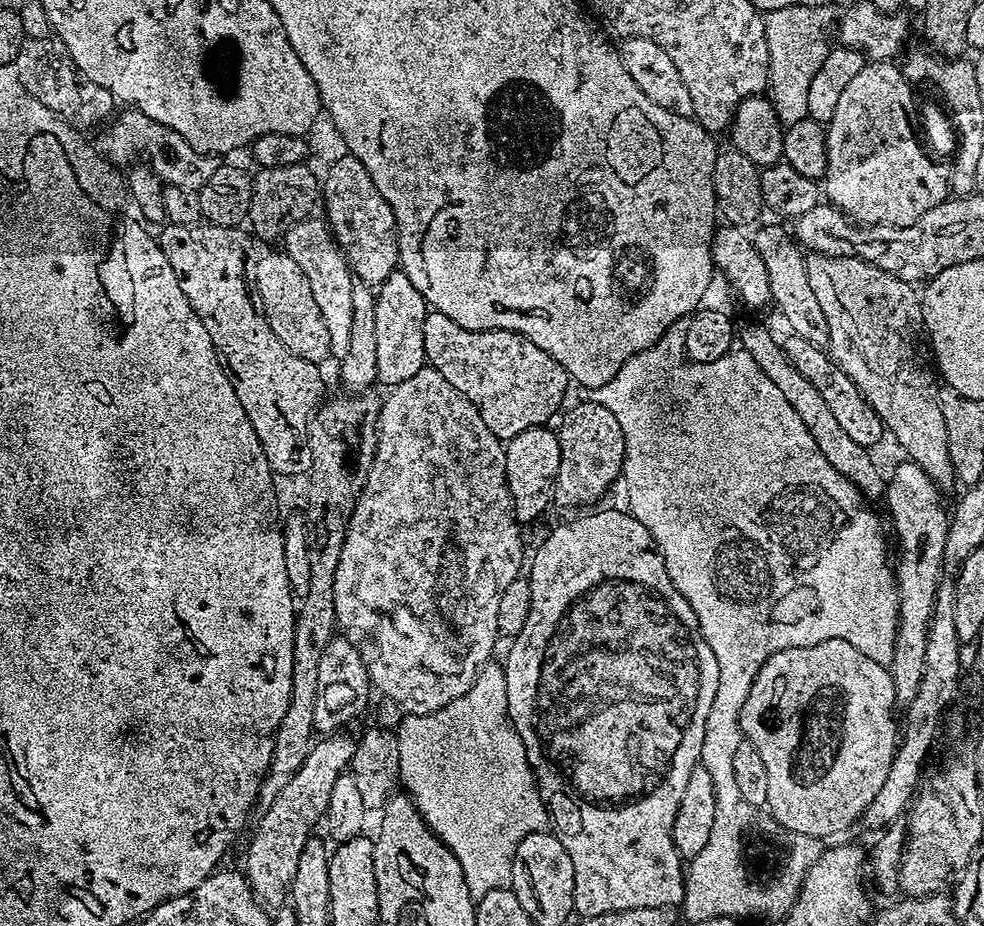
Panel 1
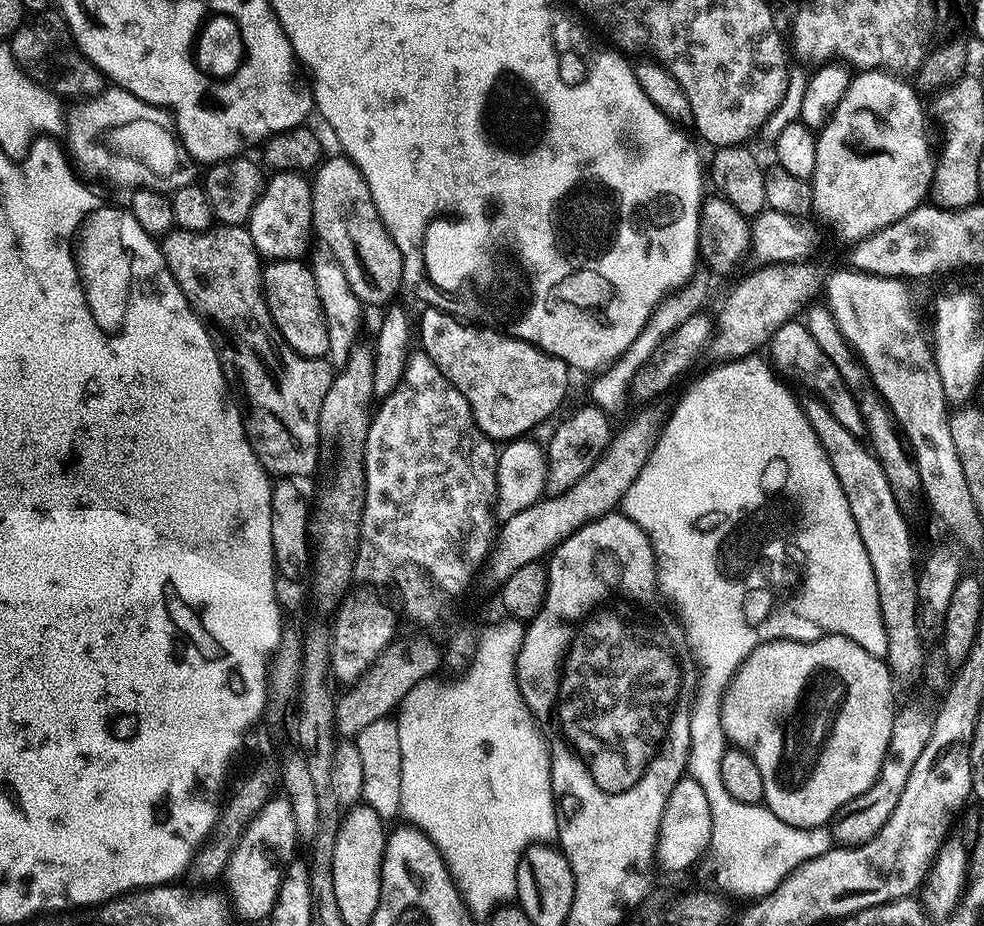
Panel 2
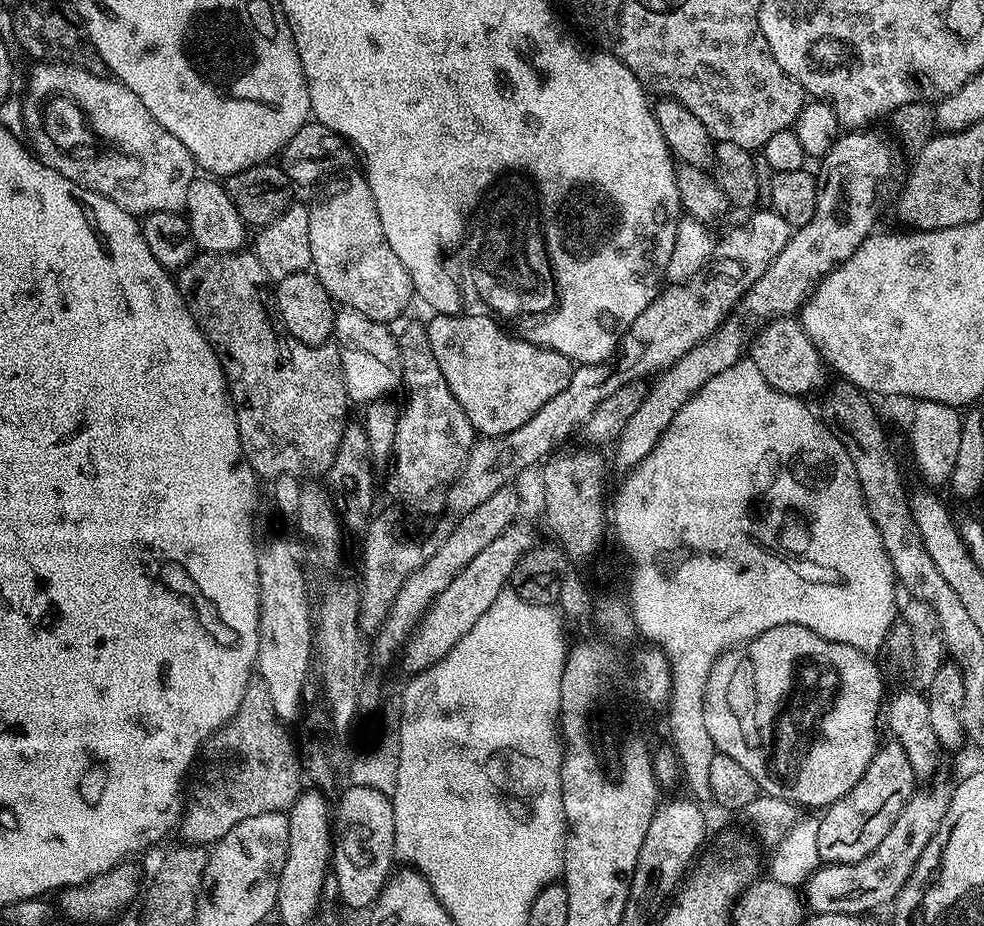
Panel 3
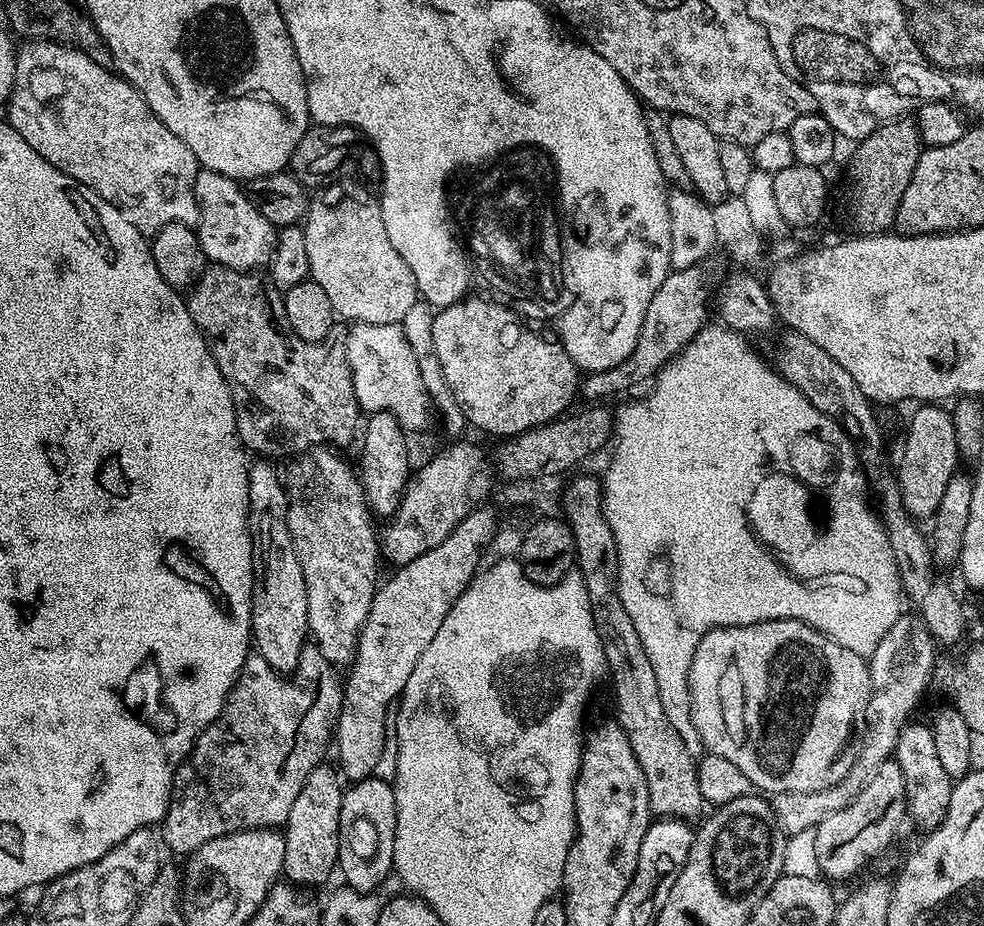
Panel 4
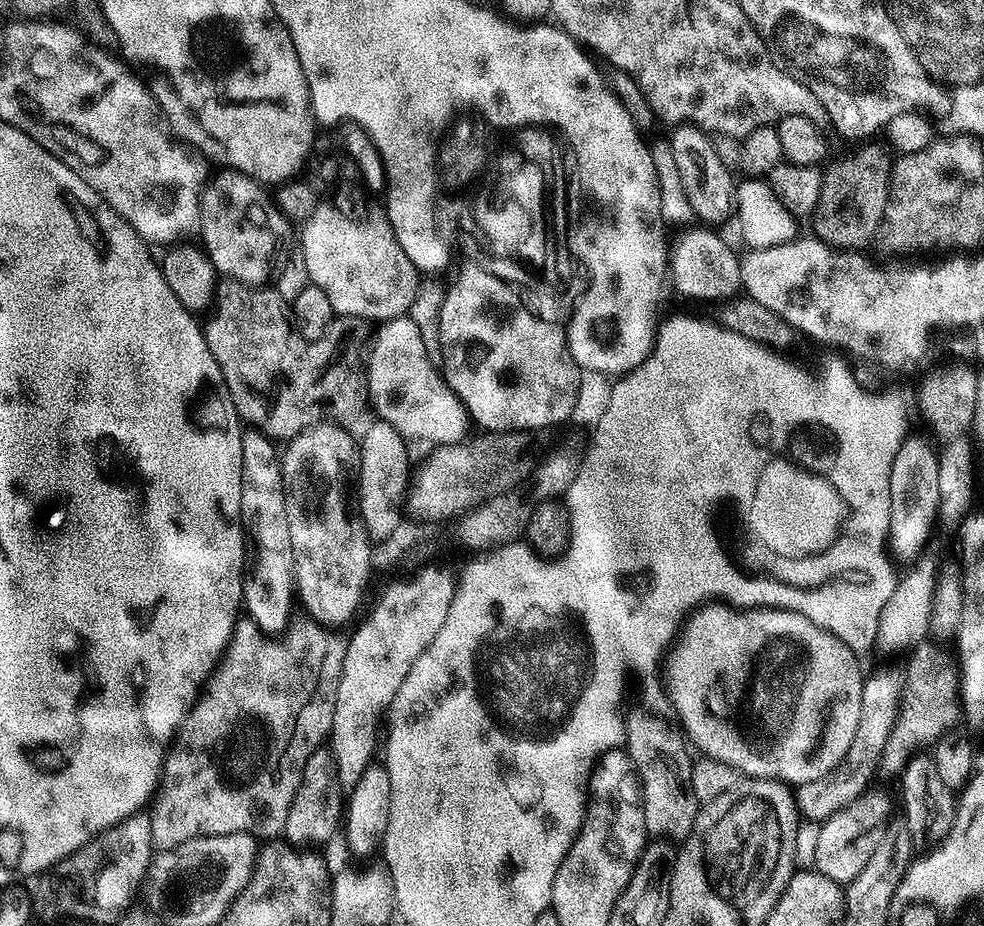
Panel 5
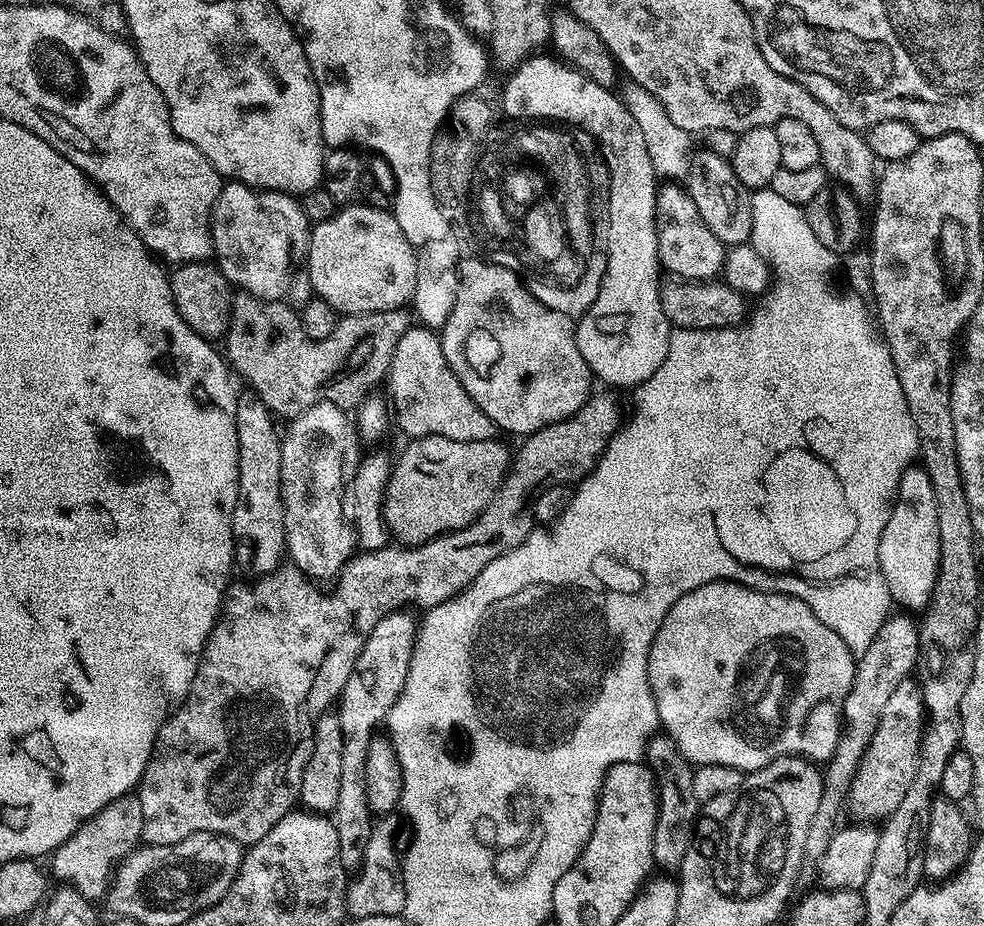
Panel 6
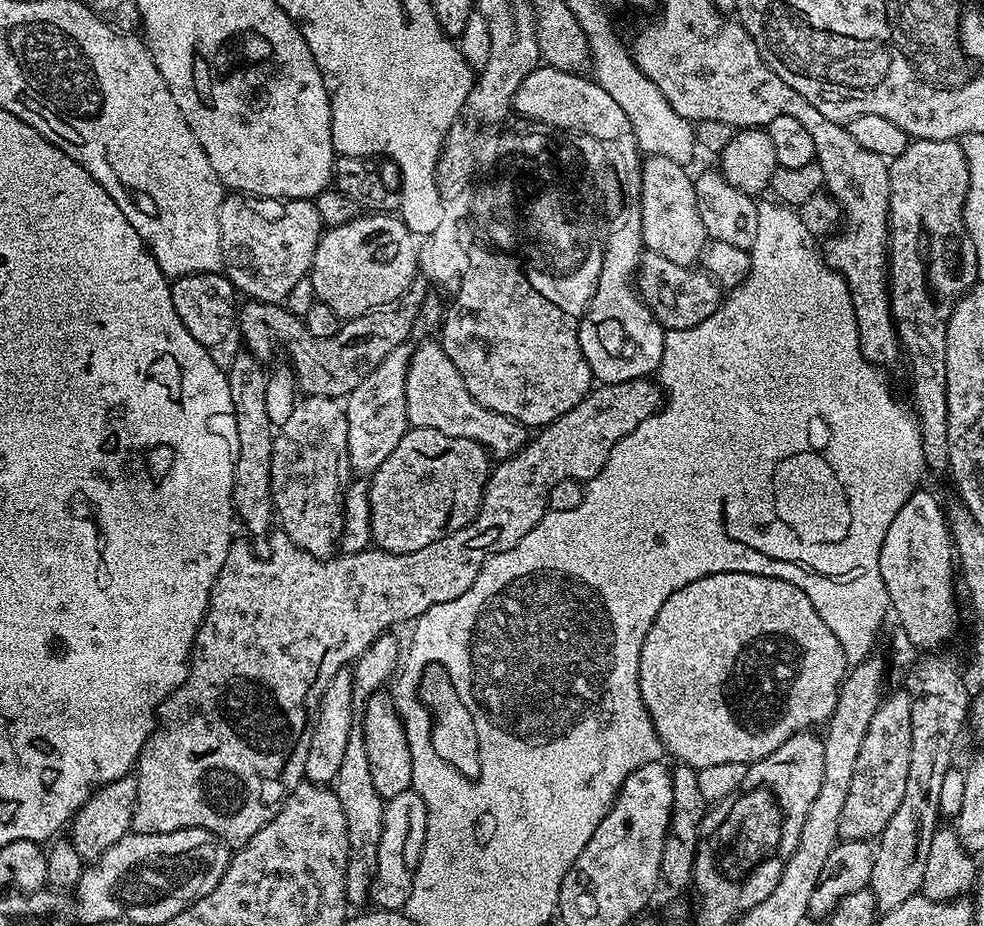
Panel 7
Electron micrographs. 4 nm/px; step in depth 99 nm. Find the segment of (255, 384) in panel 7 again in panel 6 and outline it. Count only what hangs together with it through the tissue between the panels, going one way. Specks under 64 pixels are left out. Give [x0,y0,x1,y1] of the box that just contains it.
[232,398,288,578]

